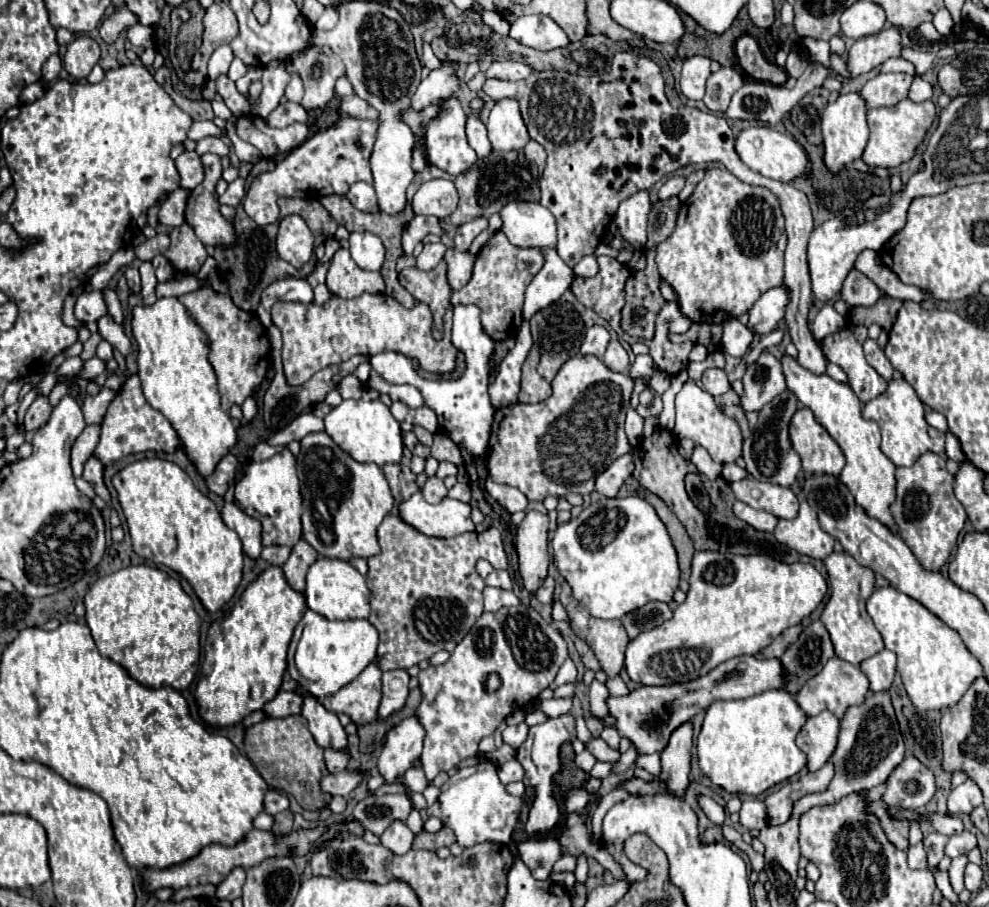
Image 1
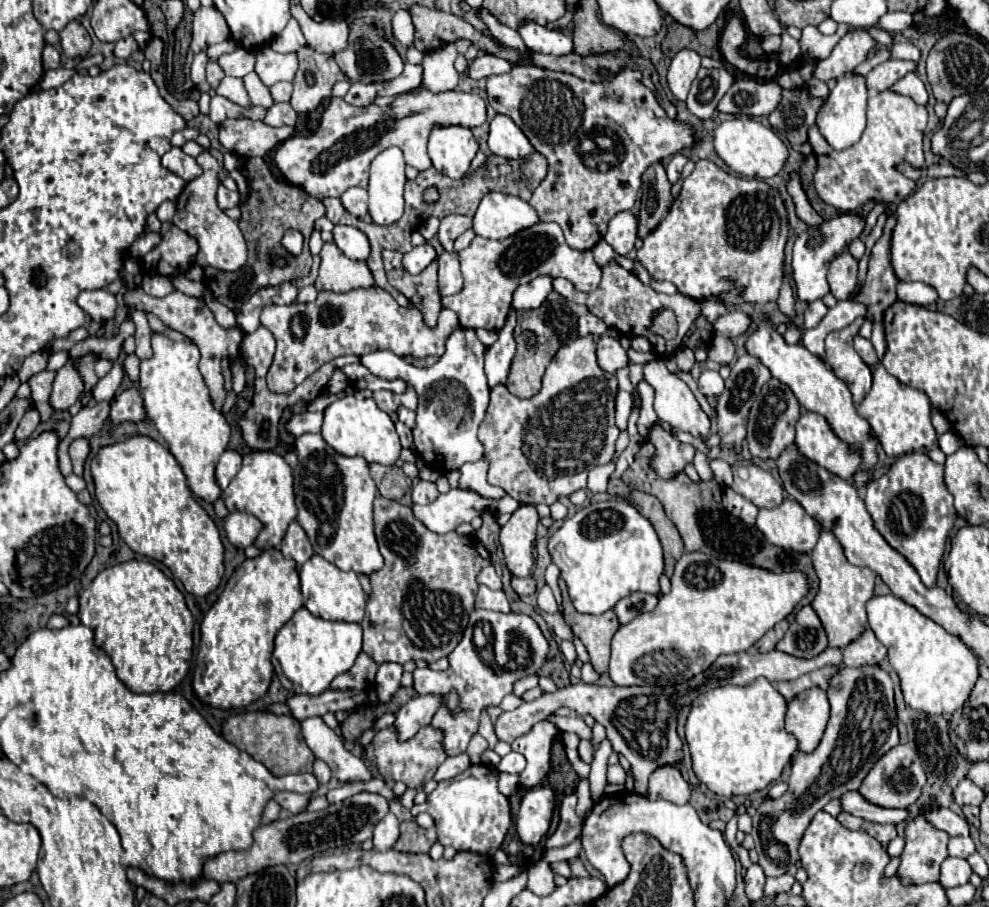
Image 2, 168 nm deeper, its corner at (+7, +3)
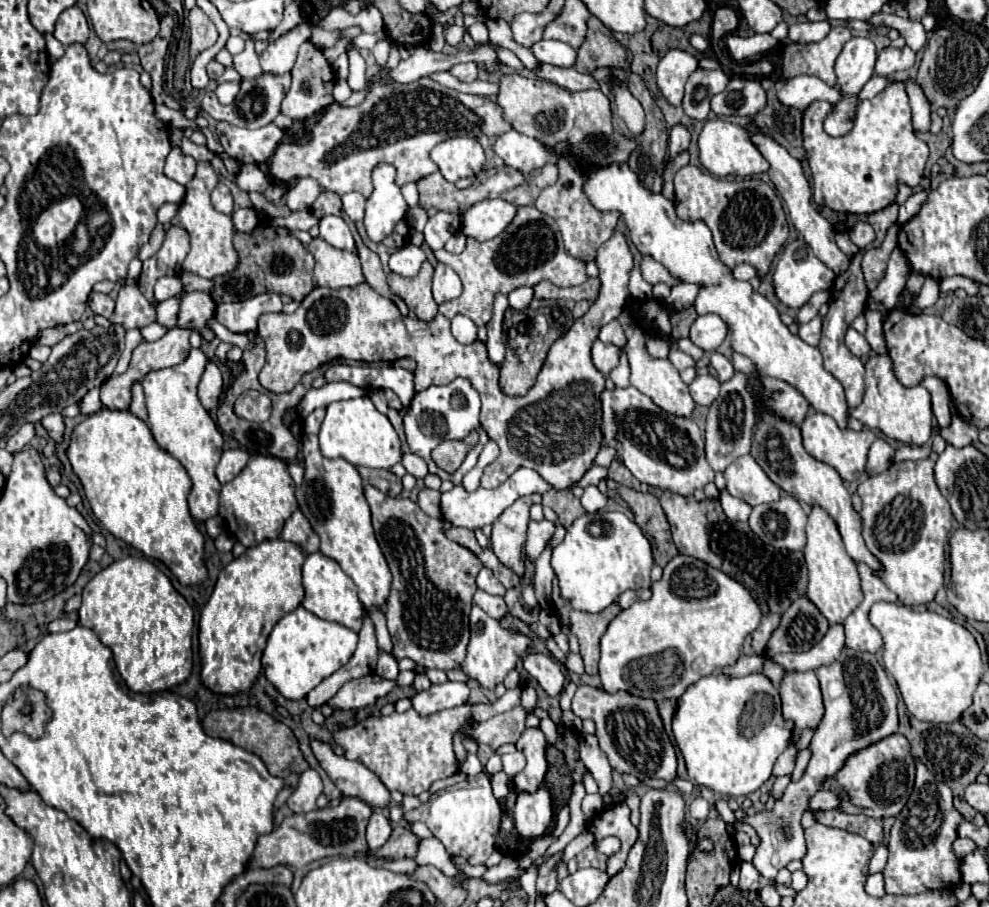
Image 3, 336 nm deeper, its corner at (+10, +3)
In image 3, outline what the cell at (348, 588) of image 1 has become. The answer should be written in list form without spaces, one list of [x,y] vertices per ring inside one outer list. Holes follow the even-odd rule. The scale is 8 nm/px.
[[[321,552],[309,554],[303,563],[303,588],[305,592],[303,608],[307,608],[309,612],[313,612],[315,616],[319,616],[323,620],[339,622],[339,624],[343,624],[355,632],[361,630],[365,610],[363,610],[363,604],[359,602],[357,586],[341,570],[341,566],[335,560],[331,560],[329,556],[325,556]]]

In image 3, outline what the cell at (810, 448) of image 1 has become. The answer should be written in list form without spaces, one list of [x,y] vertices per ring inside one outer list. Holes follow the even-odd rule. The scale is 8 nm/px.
[[[815,412],[815,414],[809,414],[803,424],[801,424],[801,436],[803,436],[803,446],[805,450],[817,458],[819,462],[825,462],[829,466],[833,466],[839,476],[845,480],[845,482],[853,482],[857,480],[863,470],[865,470],[865,464],[867,464],[867,450],[871,446],[871,442],[875,440],[875,434],[871,430],[861,430],[861,432],[855,432],[855,430],[841,430],[835,420],[823,412]]]

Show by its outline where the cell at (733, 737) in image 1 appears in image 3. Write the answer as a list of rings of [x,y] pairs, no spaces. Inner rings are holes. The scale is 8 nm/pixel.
[[[723,674],[703,676],[679,698],[677,712],[673,716],[673,734],[685,758],[689,778],[727,796],[747,796],[759,790],[771,778],[775,760],[787,750],[793,738],[791,728],[787,728],[781,716],[779,692],[763,674],[749,674],[743,678],[727,678]],[[759,692],[773,698],[775,712],[759,734],[743,736],[739,732],[739,716],[745,704]]]

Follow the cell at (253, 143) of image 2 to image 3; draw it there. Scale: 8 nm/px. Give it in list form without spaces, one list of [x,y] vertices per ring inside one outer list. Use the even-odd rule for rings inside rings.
[[[217,122],[217,138],[223,150],[241,164],[261,164],[277,148],[283,138],[283,130],[275,124],[267,124],[257,130],[233,126],[229,122]]]

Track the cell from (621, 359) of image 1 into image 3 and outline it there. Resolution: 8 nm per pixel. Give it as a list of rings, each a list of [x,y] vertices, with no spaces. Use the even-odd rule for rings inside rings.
[[[601,340],[593,342],[593,364],[599,372],[609,374],[617,364],[619,364],[619,356],[621,356],[621,348],[613,346],[613,344],[605,344]]]

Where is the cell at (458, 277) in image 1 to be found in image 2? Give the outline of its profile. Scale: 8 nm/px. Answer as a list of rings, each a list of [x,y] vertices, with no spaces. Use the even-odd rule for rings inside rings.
[[[444,252],[438,256],[438,288],[442,296],[450,296],[462,290],[462,274],[460,274],[460,262],[456,252]]]

